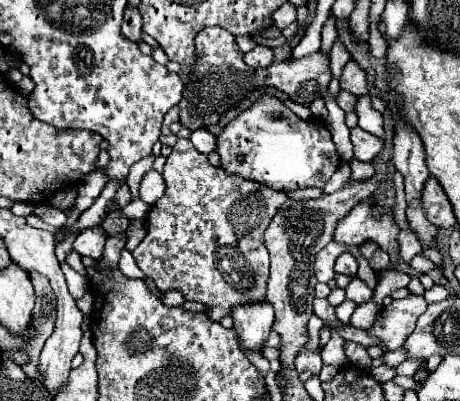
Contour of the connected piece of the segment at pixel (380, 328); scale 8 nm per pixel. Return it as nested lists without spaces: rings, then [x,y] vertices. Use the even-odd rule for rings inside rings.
[[[408,296],[402,300],[392,300],[392,304],[380,310],[368,334],[380,340],[380,348],[384,352],[398,350],[402,348],[408,334],[414,330],[416,320],[424,312],[426,306],[428,304],[422,296]]]

